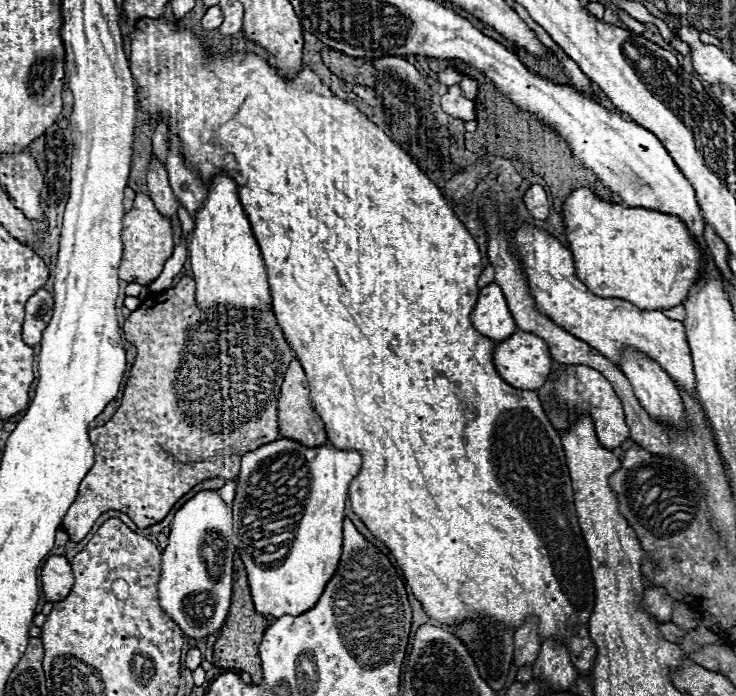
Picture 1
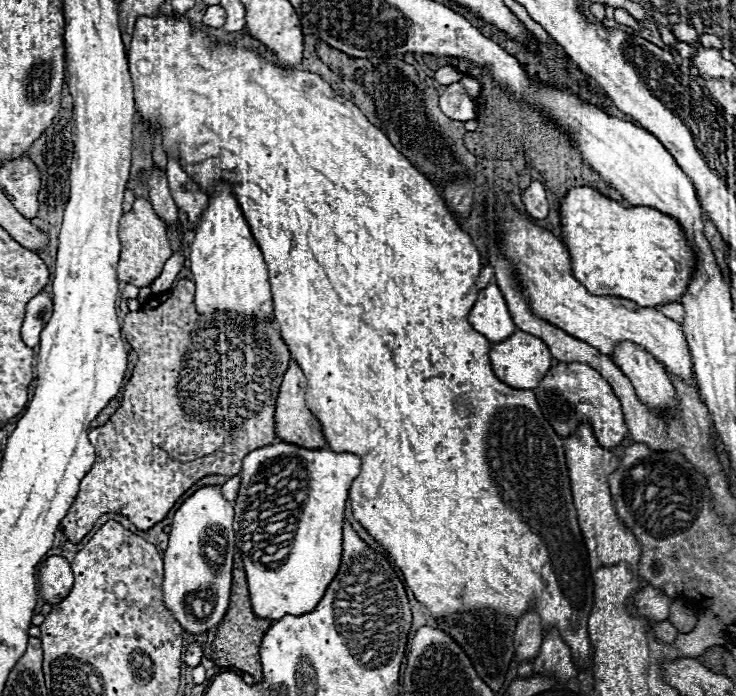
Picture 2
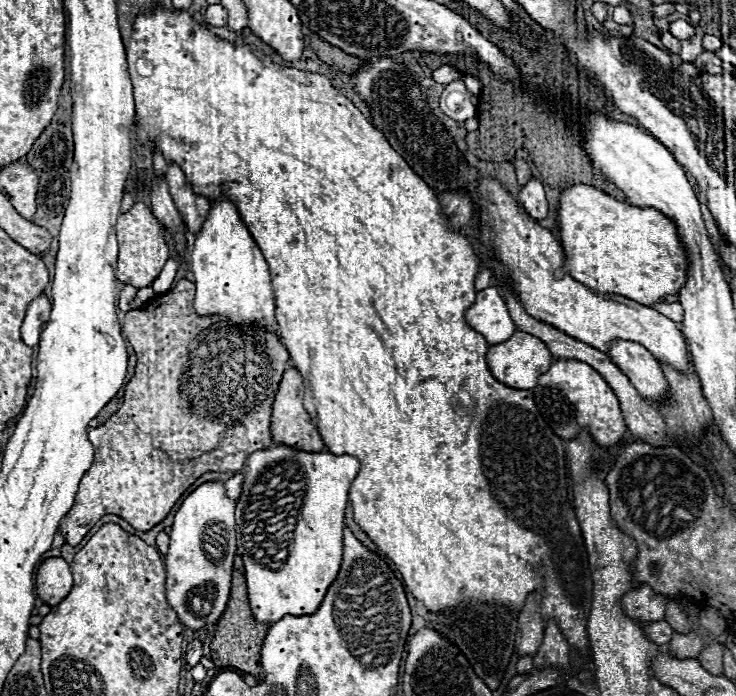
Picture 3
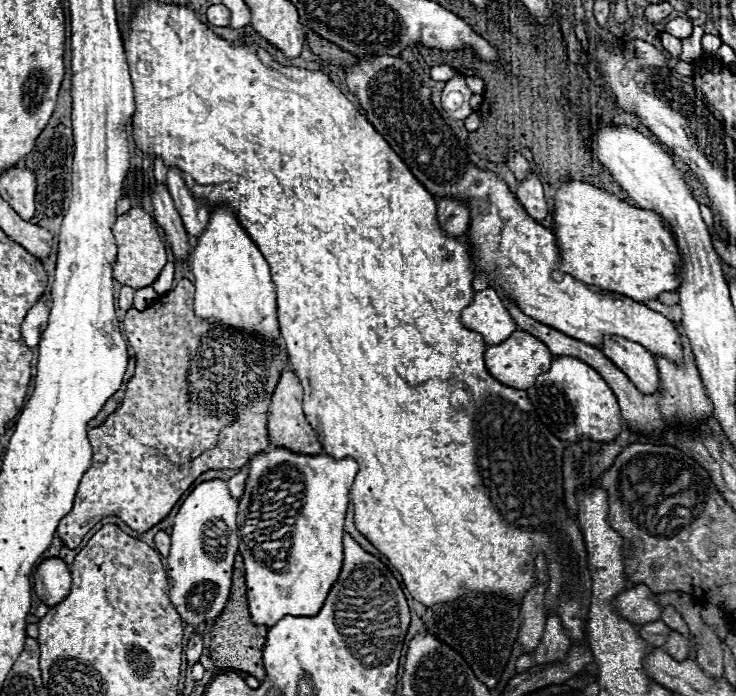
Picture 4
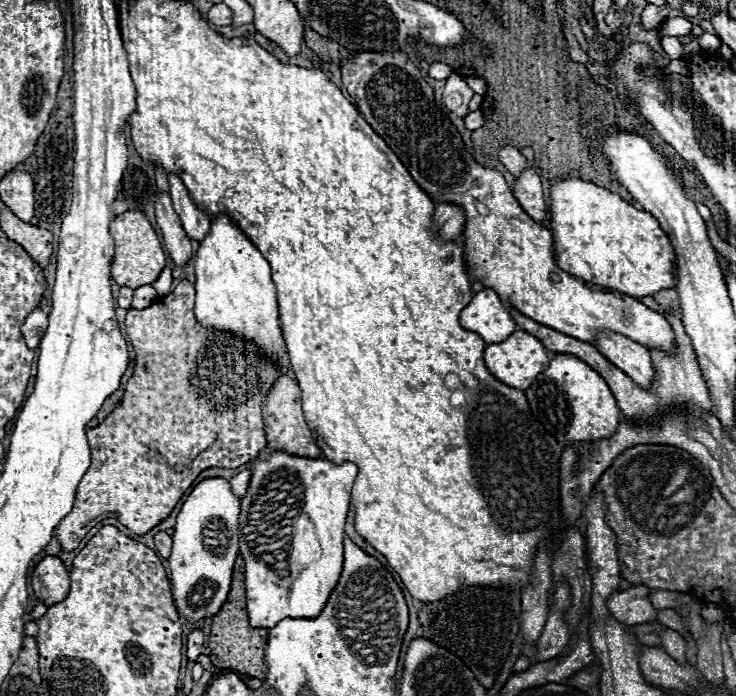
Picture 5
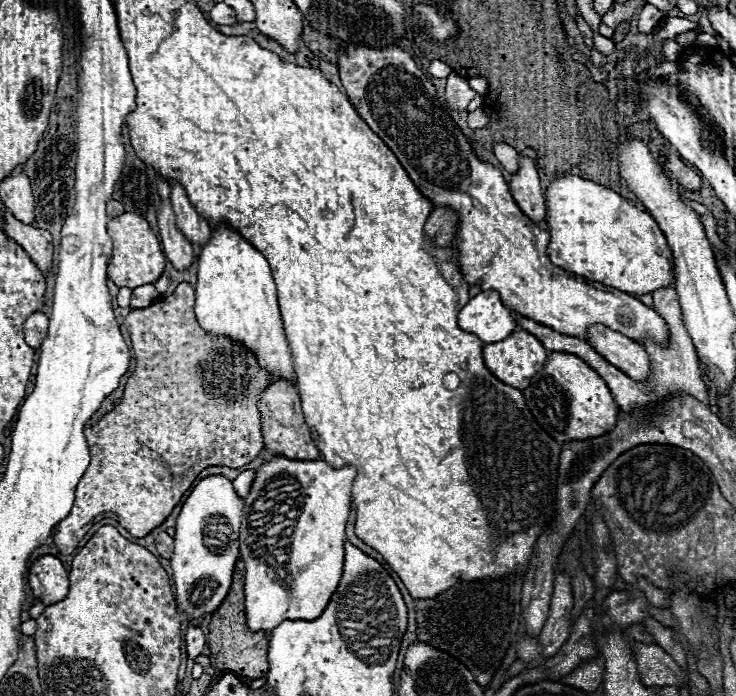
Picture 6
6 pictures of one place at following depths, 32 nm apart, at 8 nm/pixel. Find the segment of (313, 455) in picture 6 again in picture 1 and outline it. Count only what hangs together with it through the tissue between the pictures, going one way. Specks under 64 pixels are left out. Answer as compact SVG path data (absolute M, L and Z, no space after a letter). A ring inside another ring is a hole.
M298 360L290 362L290 366L288 366L286 374L284 374L282 388L280 388L280 398L278 398L278 434L282 438L292 438L294 442L300 442L304 446L324 446L324 444L328 444L326 432L324 432L324 424L316 416L312 406L310 406L308 380L306 380L304 370L302 370Z

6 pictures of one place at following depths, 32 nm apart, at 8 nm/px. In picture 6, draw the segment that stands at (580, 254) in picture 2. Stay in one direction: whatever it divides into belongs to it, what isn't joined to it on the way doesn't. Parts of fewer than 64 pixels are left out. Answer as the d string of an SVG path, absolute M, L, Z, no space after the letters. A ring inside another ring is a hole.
M566 174L550 182L546 190L546 206L546 224L550 232L550 244L546 252L556 266L584 276L592 282L622 290L626 294L648 294L672 284L672 250L666 244L666 236L648 212L638 210L620 194L592 180Z

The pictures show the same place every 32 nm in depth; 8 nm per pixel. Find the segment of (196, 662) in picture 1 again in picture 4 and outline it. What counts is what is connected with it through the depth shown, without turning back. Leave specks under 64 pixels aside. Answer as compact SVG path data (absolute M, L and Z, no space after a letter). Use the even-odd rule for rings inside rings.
M192 634L190 642L188 642L188 648L186 648L186 660L190 664L196 664L200 654L202 654L202 636L200 634Z

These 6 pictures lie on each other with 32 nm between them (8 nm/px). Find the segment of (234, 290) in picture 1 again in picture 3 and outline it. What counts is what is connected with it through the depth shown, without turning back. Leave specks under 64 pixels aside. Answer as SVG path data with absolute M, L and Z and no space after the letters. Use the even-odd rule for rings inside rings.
M230 200L210 204L208 218L190 252L190 266L196 278L196 314L220 316L238 326L260 326L276 332L276 304L268 264Z

